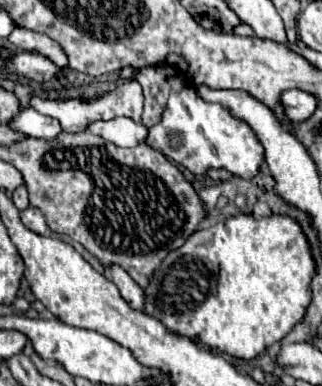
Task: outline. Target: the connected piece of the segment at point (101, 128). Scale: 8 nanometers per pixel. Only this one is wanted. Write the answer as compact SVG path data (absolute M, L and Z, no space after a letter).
M119 116L113 120L93 120L87 124L87 132L101 136L101 138L113 142L115 146L133 148L147 140L149 128L145 128L141 122L135 122L127 116Z

